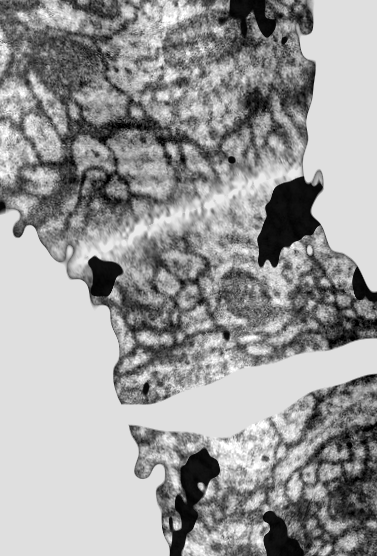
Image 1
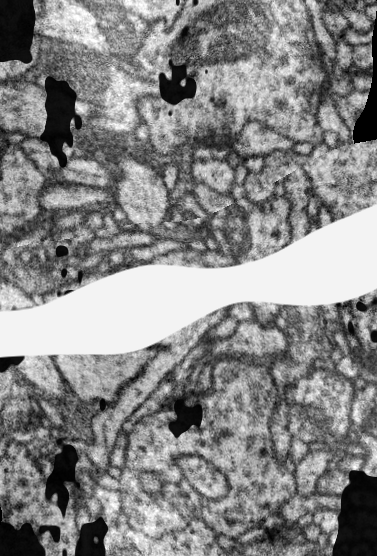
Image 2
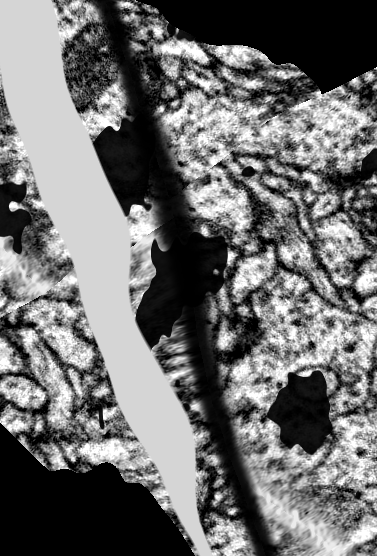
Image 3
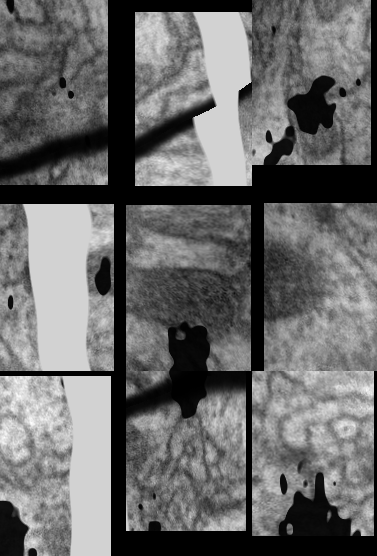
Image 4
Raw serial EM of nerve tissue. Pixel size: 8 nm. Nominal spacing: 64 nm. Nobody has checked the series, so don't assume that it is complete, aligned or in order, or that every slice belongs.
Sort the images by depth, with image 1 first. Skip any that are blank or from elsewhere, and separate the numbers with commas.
1, 4, 3, 2

